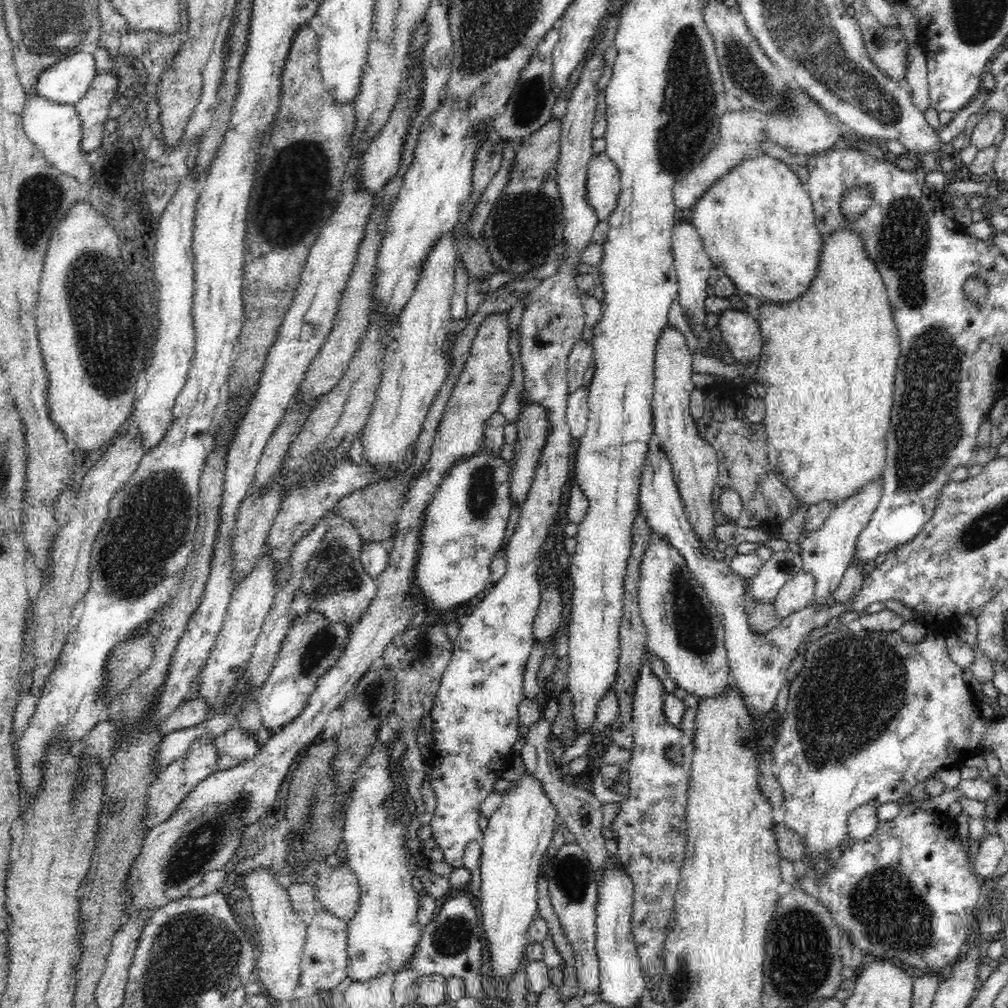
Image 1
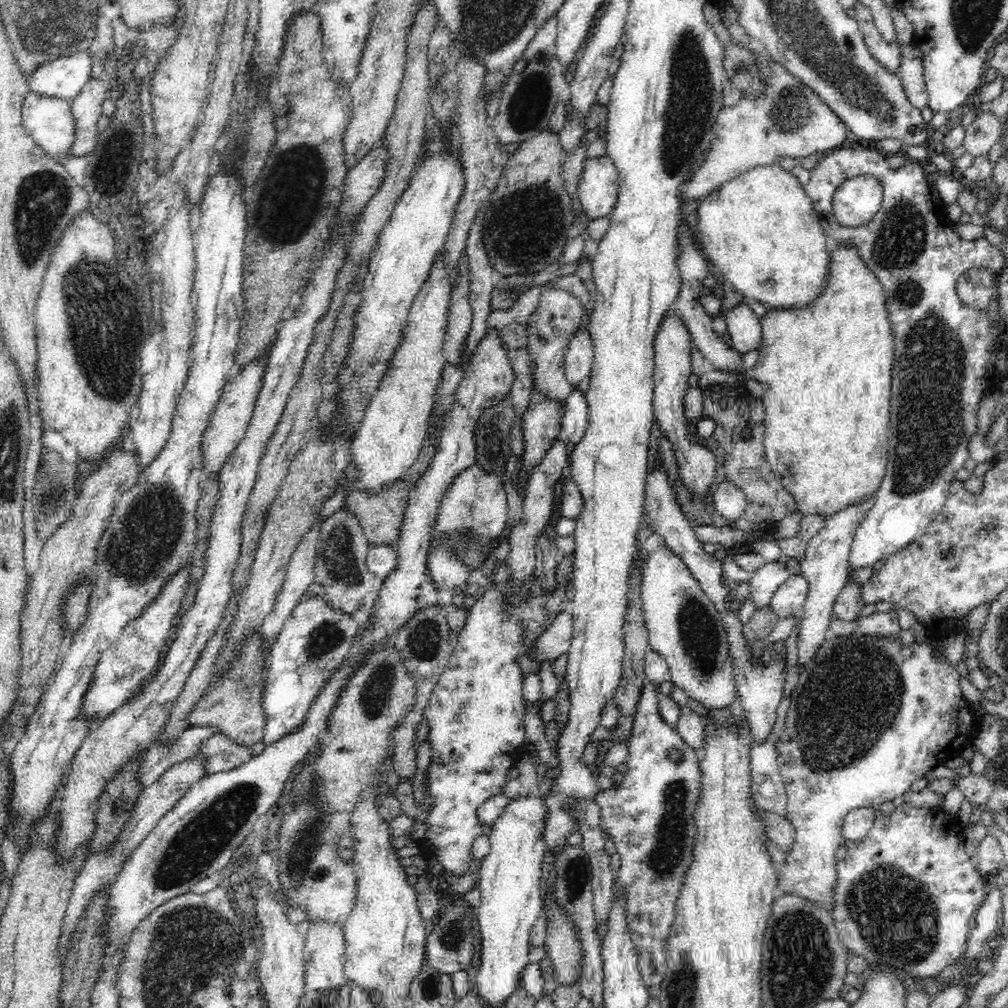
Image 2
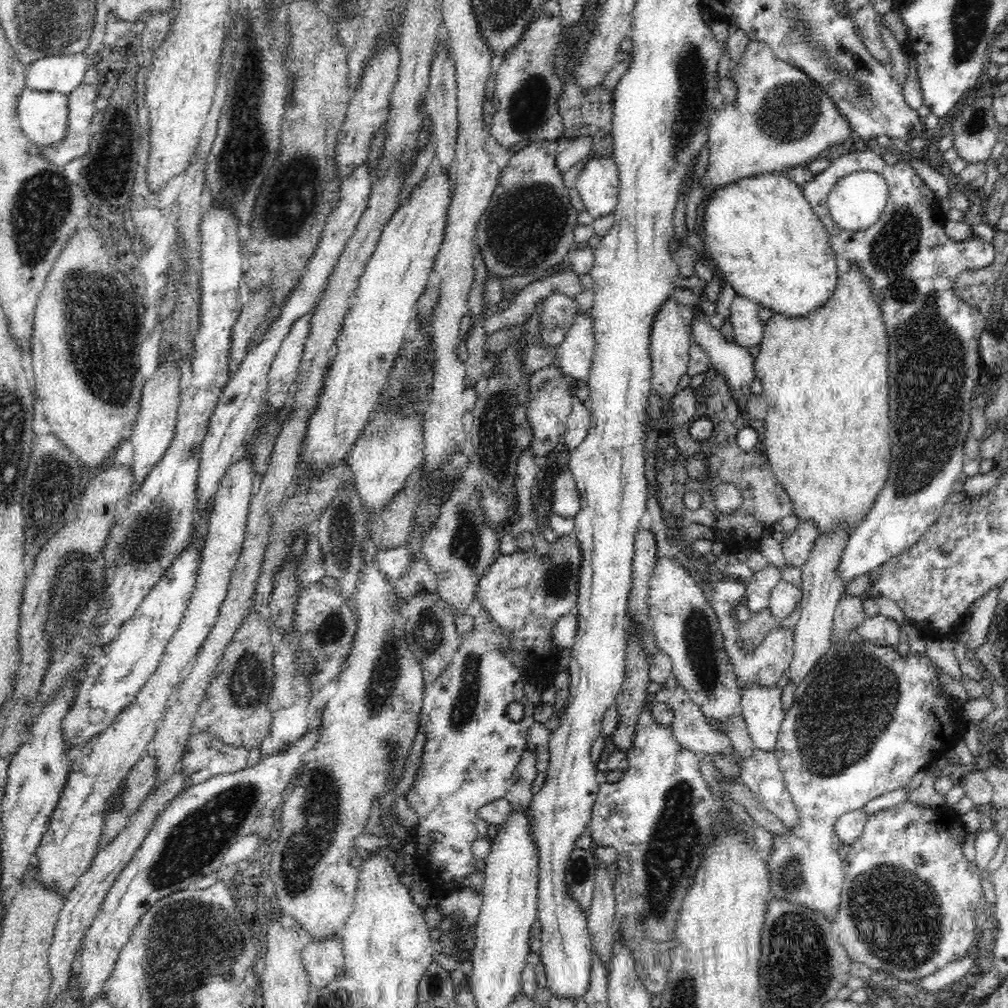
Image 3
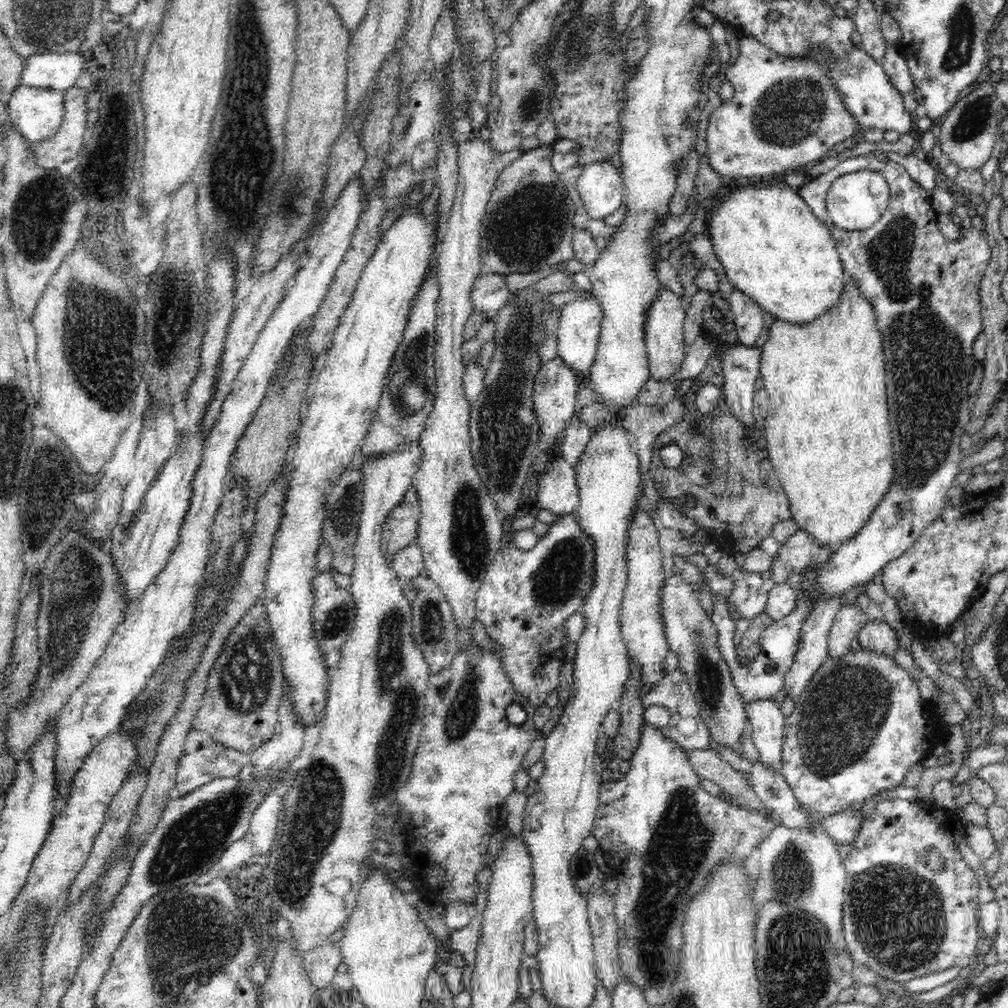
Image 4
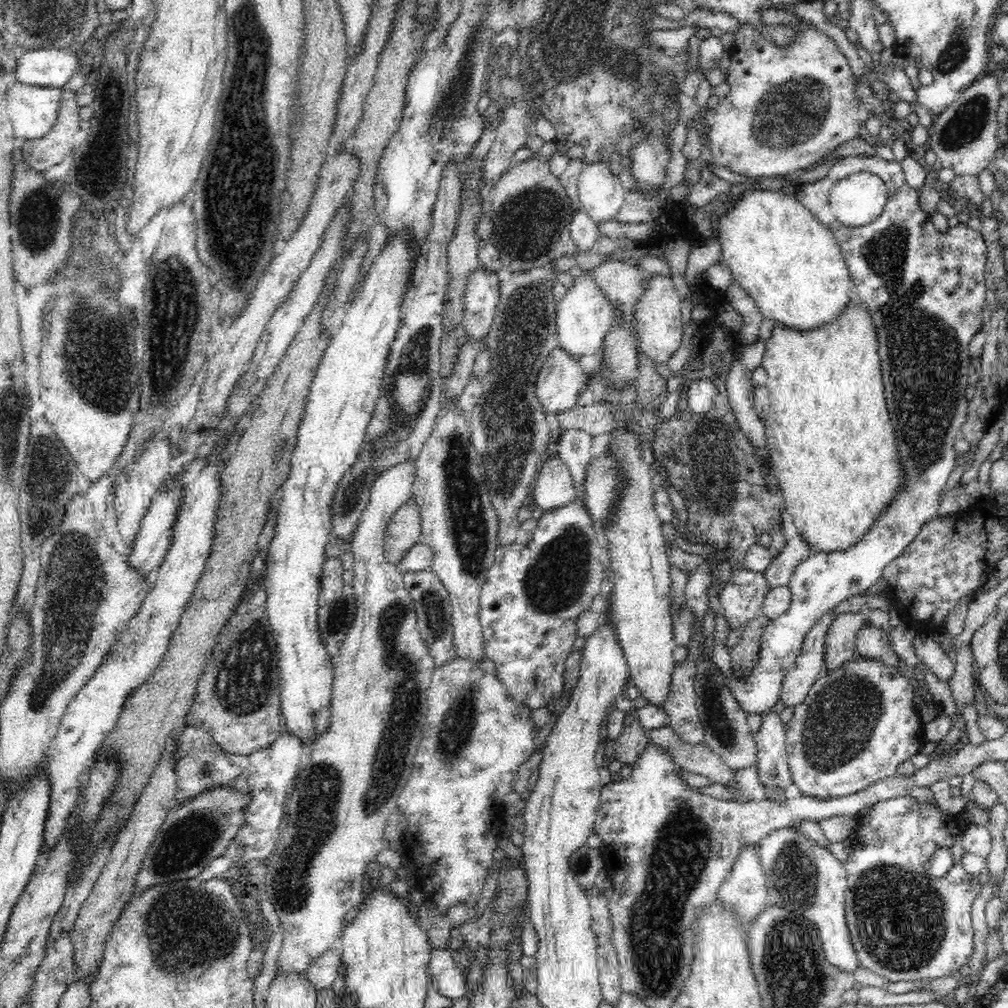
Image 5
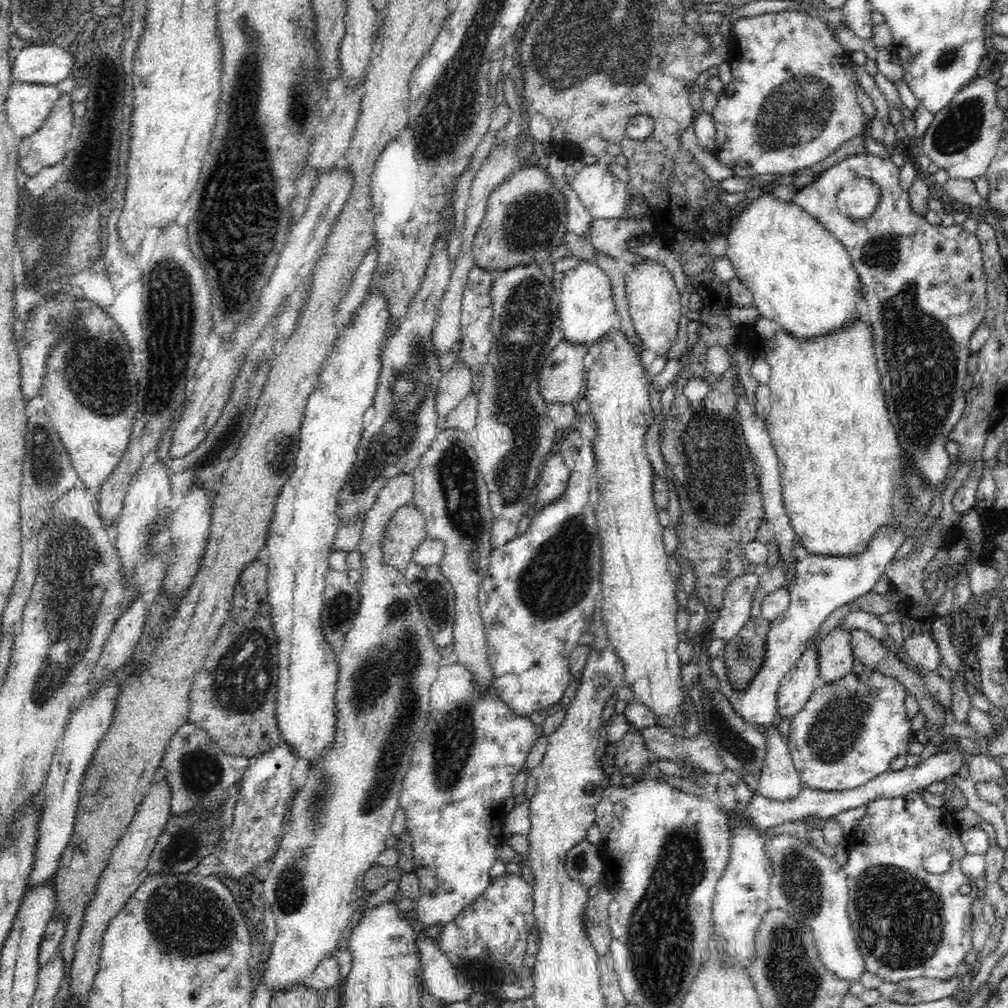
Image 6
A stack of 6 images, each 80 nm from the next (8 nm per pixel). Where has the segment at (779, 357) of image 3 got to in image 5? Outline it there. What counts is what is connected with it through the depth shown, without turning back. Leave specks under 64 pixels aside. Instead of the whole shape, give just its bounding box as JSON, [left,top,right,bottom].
[761,303,906,552]

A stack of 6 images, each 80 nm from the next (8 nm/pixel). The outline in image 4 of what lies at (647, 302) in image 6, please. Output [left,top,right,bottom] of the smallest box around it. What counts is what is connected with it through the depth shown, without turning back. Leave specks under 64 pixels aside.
[643,285,687,382]

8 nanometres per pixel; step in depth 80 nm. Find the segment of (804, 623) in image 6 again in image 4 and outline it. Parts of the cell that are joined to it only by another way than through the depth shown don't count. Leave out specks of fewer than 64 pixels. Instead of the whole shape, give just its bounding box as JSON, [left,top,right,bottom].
[709,149,991,705]

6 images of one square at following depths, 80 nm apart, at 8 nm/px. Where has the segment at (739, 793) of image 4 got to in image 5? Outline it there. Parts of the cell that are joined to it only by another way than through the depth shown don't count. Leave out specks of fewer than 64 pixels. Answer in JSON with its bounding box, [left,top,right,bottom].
[646,726,736,787]

